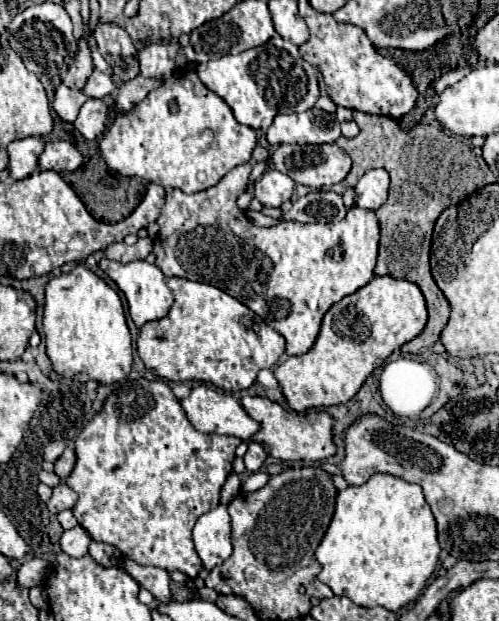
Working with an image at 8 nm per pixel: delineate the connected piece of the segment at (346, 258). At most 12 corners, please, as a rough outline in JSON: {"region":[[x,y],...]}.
{"region":[[247,164],[169,190],[157,268],[217,286],[305,354],[371,282],[379,222],[253,226]]}

